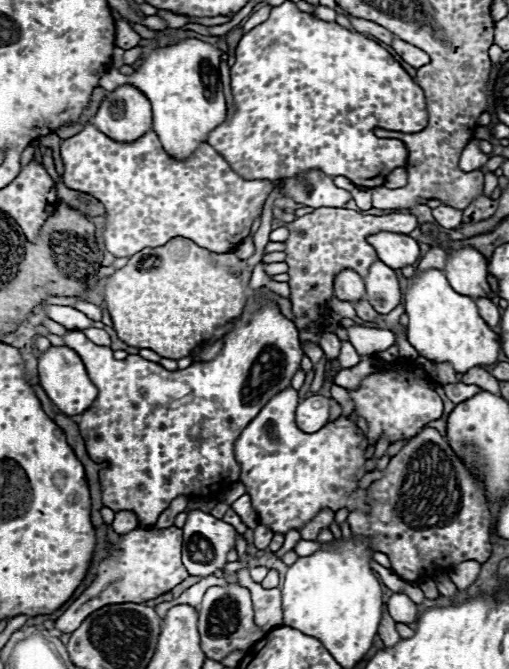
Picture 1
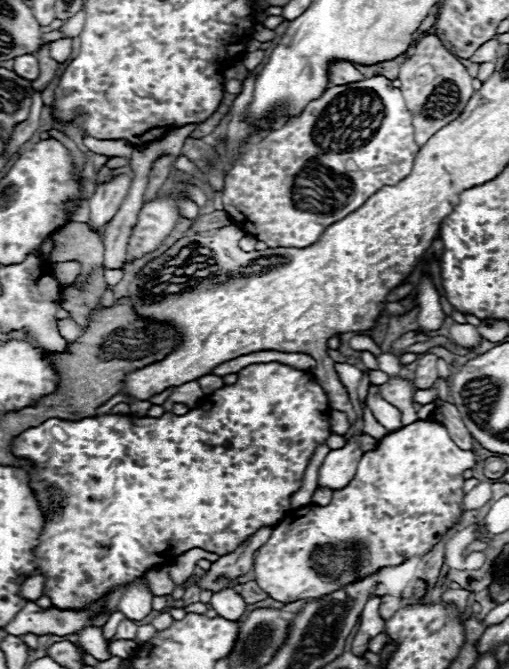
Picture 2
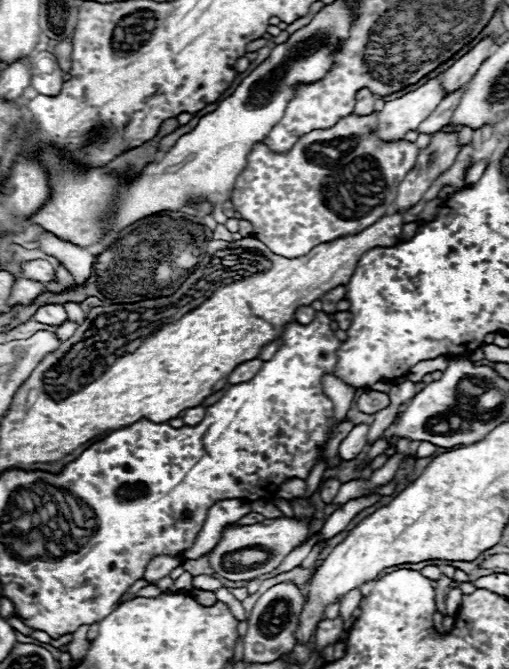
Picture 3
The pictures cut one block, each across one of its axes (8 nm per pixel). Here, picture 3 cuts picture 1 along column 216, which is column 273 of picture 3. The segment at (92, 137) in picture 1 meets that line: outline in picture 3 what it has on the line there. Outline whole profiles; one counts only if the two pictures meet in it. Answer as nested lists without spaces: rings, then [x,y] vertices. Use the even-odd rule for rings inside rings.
[[[376,112],[372,116],[346,116],[328,130],[316,130],[302,136],[288,154],[276,154],[266,144],[256,144],[248,154],[246,168],[238,174],[232,202],[240,218],[254,226],[254,238],[264,242],[274,254],[284,258],[306,256],[314,246],[332,242],[340,236],[358,234],[384,214],[390,212],[392,200],[400,180],[414,168],[418,148],[412,142],[398,140],[392,144],[380,144],[372,132],[376,130]]]

